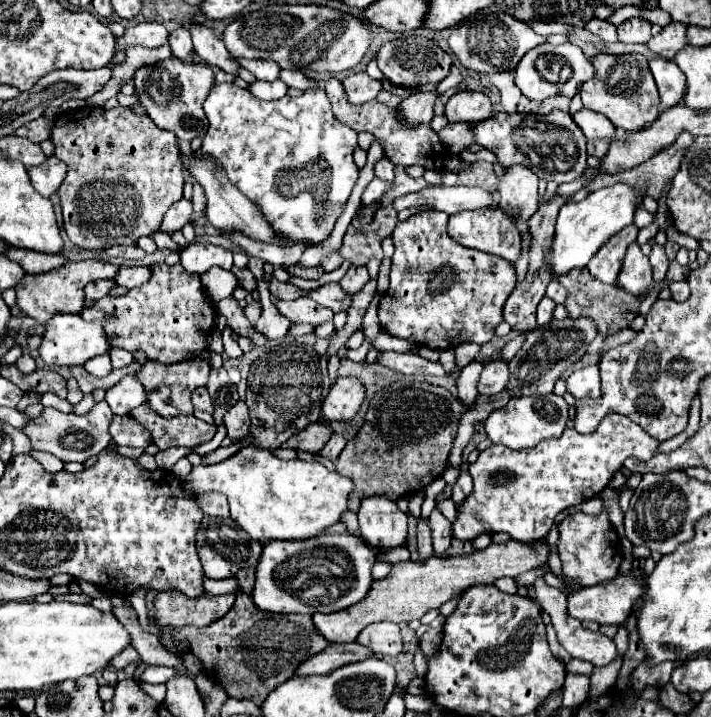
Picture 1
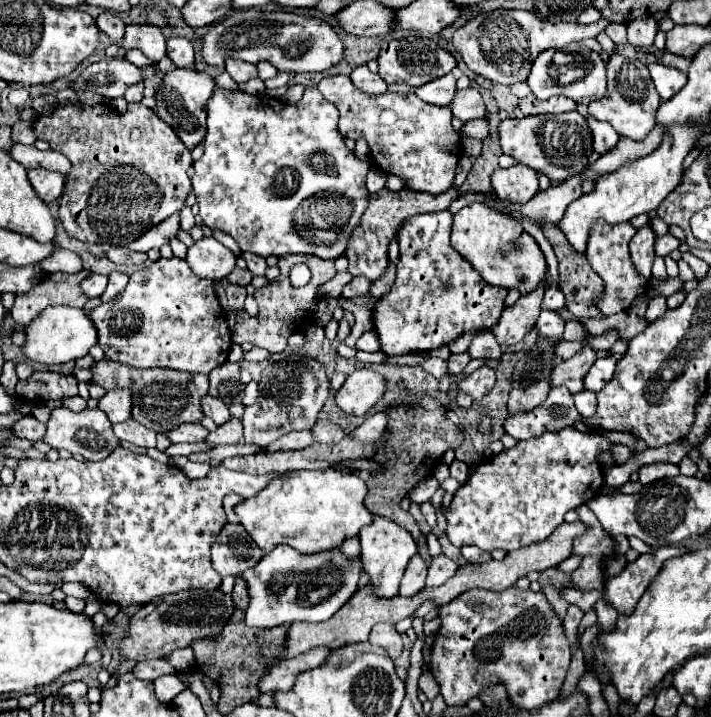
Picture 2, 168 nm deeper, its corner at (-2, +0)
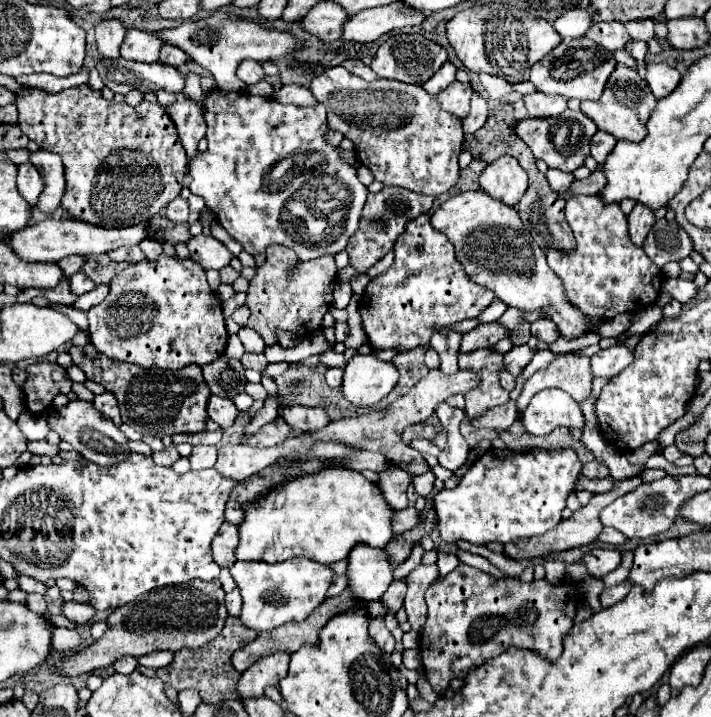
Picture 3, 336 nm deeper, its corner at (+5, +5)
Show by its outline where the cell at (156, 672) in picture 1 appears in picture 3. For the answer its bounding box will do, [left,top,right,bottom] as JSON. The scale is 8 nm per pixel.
[114,656,138,674]

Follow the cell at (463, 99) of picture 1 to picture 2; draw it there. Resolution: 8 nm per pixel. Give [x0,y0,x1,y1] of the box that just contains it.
[451,87,487,121]

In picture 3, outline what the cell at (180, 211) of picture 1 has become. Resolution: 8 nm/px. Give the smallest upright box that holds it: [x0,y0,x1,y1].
[6,218,150,262]

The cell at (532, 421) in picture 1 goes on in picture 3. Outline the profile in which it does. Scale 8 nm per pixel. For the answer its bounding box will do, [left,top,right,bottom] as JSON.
[520,388,586,436]

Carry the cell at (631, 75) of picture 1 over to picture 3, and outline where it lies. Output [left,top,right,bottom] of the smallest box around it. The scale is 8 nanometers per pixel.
[580,64,656,142]

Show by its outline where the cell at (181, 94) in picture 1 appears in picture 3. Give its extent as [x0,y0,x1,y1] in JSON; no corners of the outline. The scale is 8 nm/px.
[164,96,206,158]

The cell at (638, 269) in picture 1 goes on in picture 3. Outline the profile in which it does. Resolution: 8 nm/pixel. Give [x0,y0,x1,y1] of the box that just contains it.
[628,204,654,246]

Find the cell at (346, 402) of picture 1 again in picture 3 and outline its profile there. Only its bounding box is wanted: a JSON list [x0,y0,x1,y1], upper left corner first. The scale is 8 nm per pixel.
[342,354,398,406]

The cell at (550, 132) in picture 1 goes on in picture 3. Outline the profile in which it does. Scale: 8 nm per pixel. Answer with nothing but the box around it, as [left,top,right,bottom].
[514,108,596,172]

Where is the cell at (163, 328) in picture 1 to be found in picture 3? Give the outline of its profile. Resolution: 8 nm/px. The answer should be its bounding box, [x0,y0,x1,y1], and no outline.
[88,254,228,370]

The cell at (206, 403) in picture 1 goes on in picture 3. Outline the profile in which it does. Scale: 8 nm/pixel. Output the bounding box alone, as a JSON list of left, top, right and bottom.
[206,396,238,428]

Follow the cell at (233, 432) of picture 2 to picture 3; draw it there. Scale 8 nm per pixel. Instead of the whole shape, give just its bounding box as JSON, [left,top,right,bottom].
[186,430,222,444]

